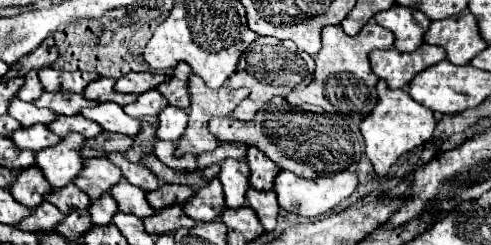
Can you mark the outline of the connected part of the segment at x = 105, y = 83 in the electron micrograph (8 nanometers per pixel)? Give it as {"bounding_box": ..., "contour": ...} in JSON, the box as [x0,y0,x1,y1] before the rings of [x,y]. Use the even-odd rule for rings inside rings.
{"bounding_box":[84,78,138,106],"contour":[[[100,78],[94,84],[90,84],[90,88],[86,88],[84,98],[96,100],[96,102],[116,102],[120,106],[126,106],[138,98],[138,96],[130,96],[130,94],[118,94],[114,90],[114,84],[116,84],[114,78]]]}

